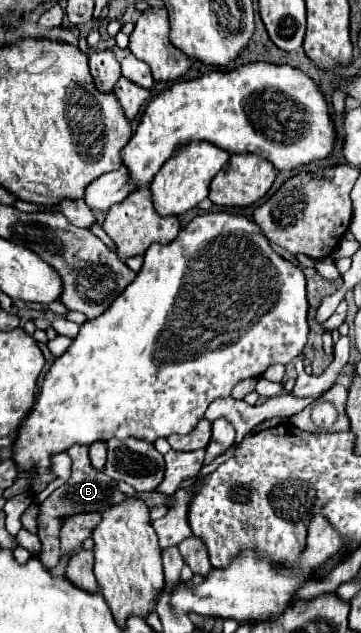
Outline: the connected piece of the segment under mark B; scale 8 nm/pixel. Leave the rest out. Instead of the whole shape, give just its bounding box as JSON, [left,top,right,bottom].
[37,446,125,570]

